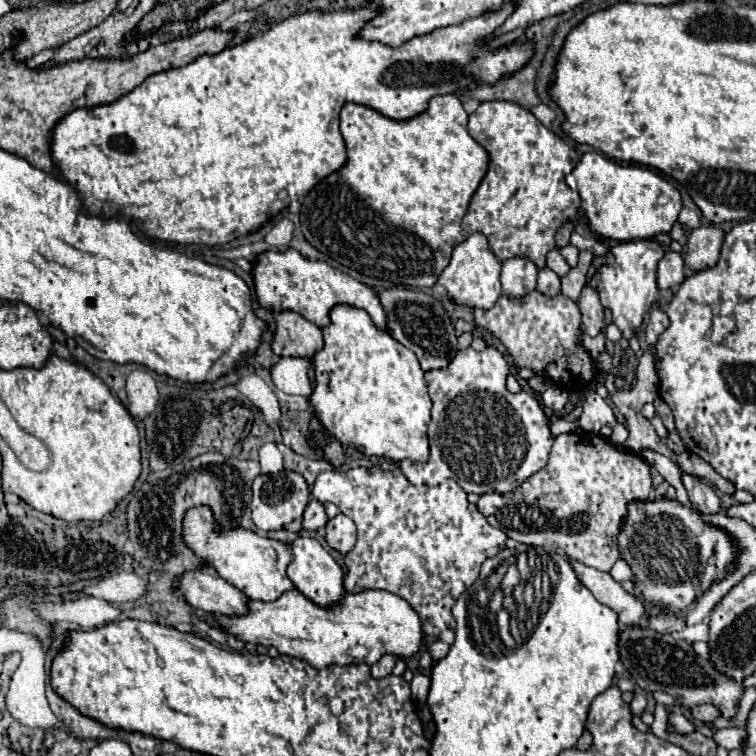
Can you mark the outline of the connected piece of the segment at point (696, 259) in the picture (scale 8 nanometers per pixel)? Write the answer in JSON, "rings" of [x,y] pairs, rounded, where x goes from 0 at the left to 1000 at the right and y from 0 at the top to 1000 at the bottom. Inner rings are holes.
{"rings":[[[942,296],[918,302],[913,307],[910,323],[907,323],[907,336],[905,336],[907,352],[918,360],[942,354],[950,347],[958,310],[960,310],[958,304],[952,304],[950,299],[942,299]]]}

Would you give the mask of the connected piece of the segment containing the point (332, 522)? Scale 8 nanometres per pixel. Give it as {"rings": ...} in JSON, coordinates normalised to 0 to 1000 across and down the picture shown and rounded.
{"rings":[[[455,680],[437,685],[431,693],[431,717],[452,735],[460,733],[471,720],[471,693]]]}

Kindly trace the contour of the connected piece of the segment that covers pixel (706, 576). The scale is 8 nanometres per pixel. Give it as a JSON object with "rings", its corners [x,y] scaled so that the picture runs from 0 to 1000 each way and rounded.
{"rings":[[[857,661],[831,669],[831,683],[820,698],[817,725],[841,759],[841,775],[852,791],[886,802],[886,810],[905,807],[942,770],[958,765],[971,751],[974,722],[968,712],[926,688],[923,677],[892,661]]]}

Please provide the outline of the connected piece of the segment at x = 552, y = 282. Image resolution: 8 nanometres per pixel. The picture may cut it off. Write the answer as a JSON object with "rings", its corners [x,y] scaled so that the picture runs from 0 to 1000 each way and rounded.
{"rings":[[[728,354],[714,357],[712,360],[712,384],[714,389],[733,394],[735,389],[741,389],[741,368]]]}

